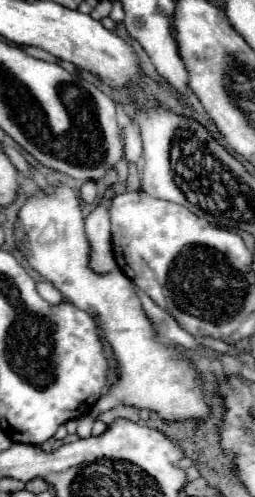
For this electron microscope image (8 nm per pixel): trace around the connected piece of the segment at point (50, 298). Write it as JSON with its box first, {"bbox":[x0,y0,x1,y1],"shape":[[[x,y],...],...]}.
{"bbox":[38,281,64,305],"shape":[[[42,281],[38,283],[38,293],[50,303],[50,305],[58,305],[64,301],[64,295],[50,283],[50,281]]]}

